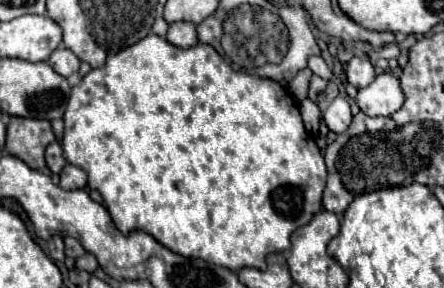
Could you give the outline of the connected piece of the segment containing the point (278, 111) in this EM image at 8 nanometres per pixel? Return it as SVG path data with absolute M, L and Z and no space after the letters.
M149 34L145 40L109 56L103 68L91 70L71 92L67 110L65 110L65 136L63 136L63 152L65 160L73 166L79 166L89 176L89 188L99 190L103 196L105 208L109 210L115 226L129 234L133 230L141 230L151 234L159 244L169 248L175 254L187 258L201 258L209 264L223 266L229 270L241 270L245 266L265 270L265 258L271 252L285 252L291 248L289 236L299 228L311 222L311 218L321 210L321 196L325 190L327 168L321 150L315 140L303 128L303 120L299 114L299 104L289 96L285 88L281 88L273 80L249 76L245 72L235 72L213 46L197 44L191 48L177 48L169 44L165 38Z

